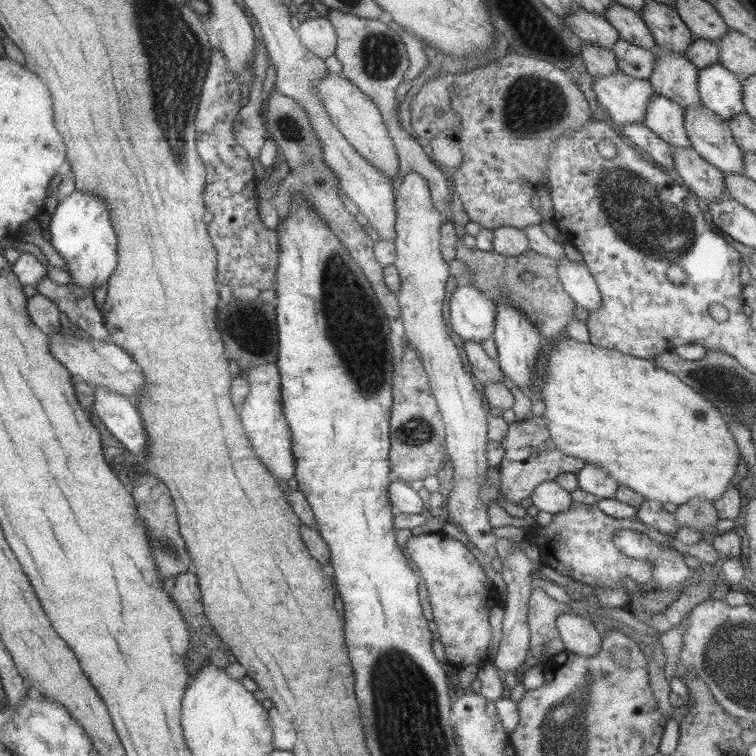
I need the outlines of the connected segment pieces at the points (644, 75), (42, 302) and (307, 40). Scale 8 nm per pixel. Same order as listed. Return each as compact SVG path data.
M617 39L610 48L616 67L636 79L647 79L654 63L654 54L628 40Z
M36 293L26 299L26 310L31 323L46 336L56 333L62 327L60 324L63 318L60 311L51 300L41 294Z
M325 17L307 18L300 22L296 31L303 46L315 56L325 59L334 54L336 34Z

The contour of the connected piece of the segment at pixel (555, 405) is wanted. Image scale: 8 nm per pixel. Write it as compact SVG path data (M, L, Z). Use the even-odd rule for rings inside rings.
M565 334L548 348L545 376L539 390L544 406L542 418L552 443L565 456L601 468L617 484L638 492L645 499L680 505L696 498L712 502L723 494L735 473L740 454L730 426L710 402L674 374L657 368L651 358L623 355L613 349L575 342Z

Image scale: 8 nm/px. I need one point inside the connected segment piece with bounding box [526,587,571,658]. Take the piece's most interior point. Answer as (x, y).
(542, 610)

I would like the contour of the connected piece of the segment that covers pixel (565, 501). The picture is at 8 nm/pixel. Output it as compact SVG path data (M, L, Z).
M554 480L540 482L529 497L533 506L551 515L566 511L572 503L570 492L561 488Z

